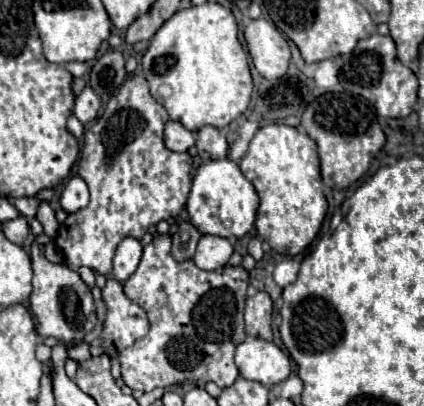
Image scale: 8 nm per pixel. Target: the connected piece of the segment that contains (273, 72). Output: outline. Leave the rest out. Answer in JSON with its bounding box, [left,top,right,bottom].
[244,18,290,80]

